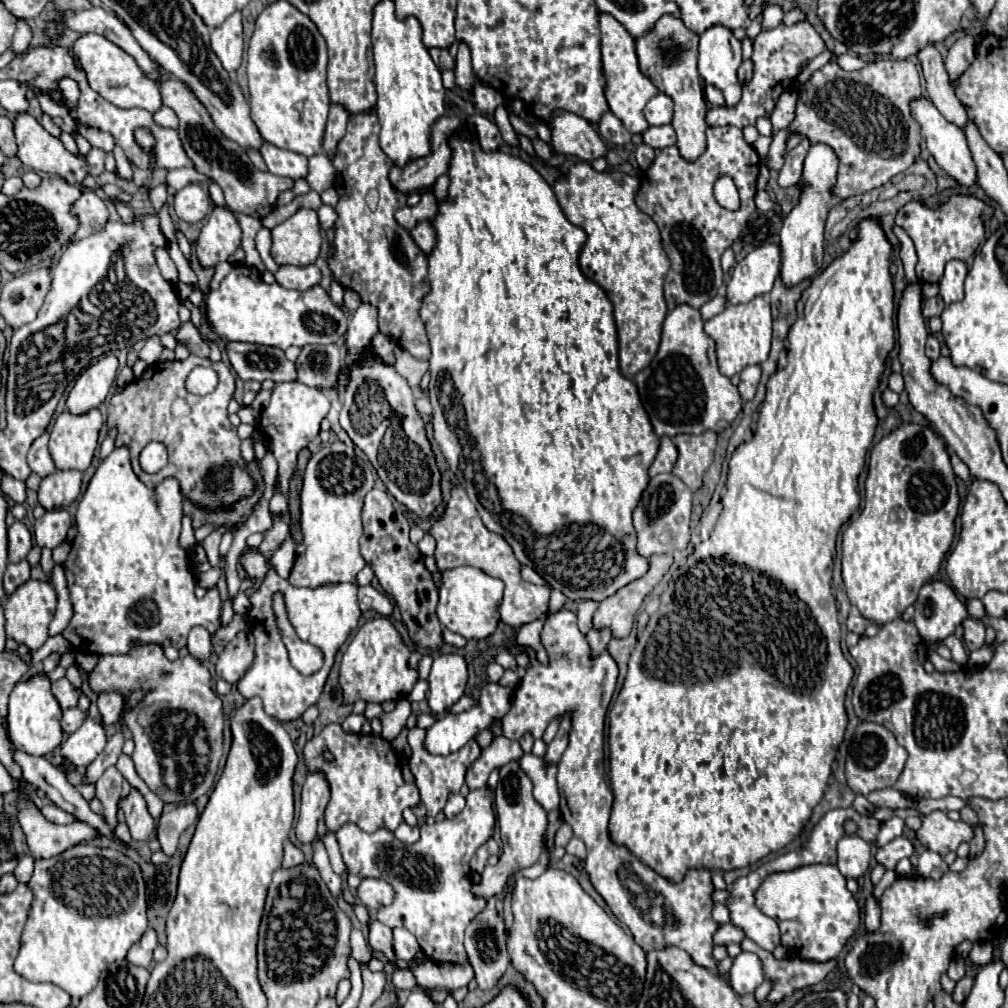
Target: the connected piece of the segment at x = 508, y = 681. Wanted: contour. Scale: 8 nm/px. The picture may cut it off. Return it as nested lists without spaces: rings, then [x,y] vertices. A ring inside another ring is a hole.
[[[516,666],[514,670],[506,670],[506,672],[504,672],[504,678],[500,680],[500,684],[514,688],[514,684],[518,684],[518,680],[520,680],[522,676],[524,676],[524,668]]]

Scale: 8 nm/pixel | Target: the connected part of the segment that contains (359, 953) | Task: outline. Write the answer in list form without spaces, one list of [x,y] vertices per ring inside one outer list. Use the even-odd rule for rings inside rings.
[[[352,928],[352,934],[350,934],[350,946],[352,946],[352,956],[354,956],[358,962],[368,962],[370,958],[386,960],[382,953],[372,951],[368,948],[368,942],[364,940],[364,936],[362,936],[362,932],[360,932],[358,928]]]

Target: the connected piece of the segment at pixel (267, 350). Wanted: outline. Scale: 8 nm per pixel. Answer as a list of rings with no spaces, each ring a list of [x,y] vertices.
[[[226,342],[226,354],[234,372],[242,380],[274,380],[274,382],[292,382],[296,380],[294,362],[290,362],[280,348],[260,346],[260,344],[242,344]]]

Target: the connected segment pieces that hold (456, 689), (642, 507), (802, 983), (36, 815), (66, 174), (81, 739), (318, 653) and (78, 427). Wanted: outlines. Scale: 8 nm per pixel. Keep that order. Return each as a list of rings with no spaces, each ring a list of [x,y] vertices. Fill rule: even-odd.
[[[440,654],[434,658],[428,678],[428,704],[434,714],[444,714],[464,694],[468,682],[468,664],[460,654]]]
[[[658,474],[650,478],[642,498],[632,514],[634,528],[638,536],[636,550],[640,556],[652,554],[670,554],[676,548],[686,548],[690,542],[690,510],[692,510],[692,492],[686,484],[674,474]]]
[[[744,938],[740,942],[740,948],[744,952],[754,952],[762,960],[762,966],[764,966],[764,972],[766,972],[766,980],[772,982],[772,990],[766,996],[766,1002],[770,1006],[780,1004],[786,996],[790,996],[796,990],[802,990],[802,988],[818,984],[836,966],[834,960],[830,960],[826,964],[806,962],[806,960],[800,960],[800,958],[774,960],[774,956],[770,952],[762,950],[750,938]]]
[[[20,802],[20,812],[18,812],[18,822],[26,834],[26,842],[30,848],[30,854],[34,860],[42,858],[52,858],[80,842],[92,840],[98,836],[94,828],[90,828],[84,822],[72,822],[66,826],[58,826],[48,822],[40,810],[28,802]]]
[[[26,112],[18,114],[18,118],[14,120],[14,134],[16,134],[16,142],[18,142],[18,154],[16,156],[26,166],[30,166],[32,170],[36,170],[36,172],[48,172],[48,174],[58,174],[68,184],[78,184],[78,186],[88,176],[88,164],[82,158],[78,158],[72,152],[68,152],[64,148],[62,140],[56,138],[56,136],[52,136],[52,134],[48,134],[40,126],[40,122],[36,118],[32,118],[30,114],[26,114]]]
[[[86,718],[84,724],[68,736],[68,740],[62,744],[62,756],[68,760],[72,766],[82,768],[88,766],[106,746],[106,730],[104,724]]]
[[[274,596],[274,614],[278,620],[278,628],[282,632],[284,644],[288,648],[292,666],[304,676],[318,672],[322,666],[322,650],[314,648],[314,644],[306,644],[304,640],[298,638],[298,634],[290,634],[292,632],[290,620],[288,620],[288,616],[282,616],[282,602],[278,602],[276,596]]]
[[[96,408],[82,416],[62,412],[54,422],[48,444],[56,470],[84,472],[92,464],[100,428],[102,416]]]

